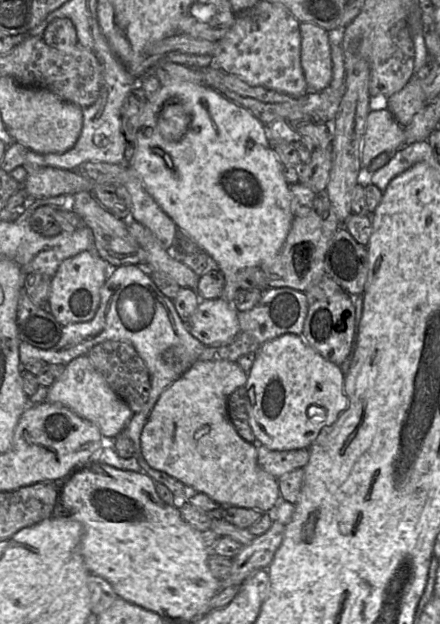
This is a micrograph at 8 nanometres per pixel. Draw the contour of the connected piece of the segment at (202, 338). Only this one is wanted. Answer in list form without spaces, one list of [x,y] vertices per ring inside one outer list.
[[[223,298],[200,299],[189,330],[206,347],[224,345],[241,331],[238,311]]]

